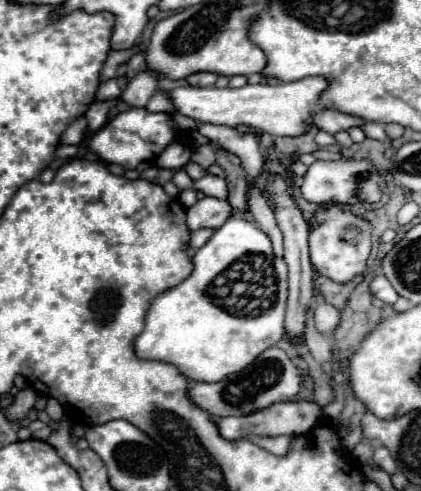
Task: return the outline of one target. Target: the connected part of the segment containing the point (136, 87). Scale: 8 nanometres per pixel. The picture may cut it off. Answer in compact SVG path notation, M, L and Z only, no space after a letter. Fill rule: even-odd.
M144 70L140 74L136 74L128 88L122 92L122 100L128 102L130 106L146 106L150 96L158 90L158 78L154 72Z

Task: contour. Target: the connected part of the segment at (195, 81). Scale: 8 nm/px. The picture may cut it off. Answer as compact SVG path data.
M194 72L186 80L190 82L190 86L212 86L216 82L216 78L218 76L212 72Z

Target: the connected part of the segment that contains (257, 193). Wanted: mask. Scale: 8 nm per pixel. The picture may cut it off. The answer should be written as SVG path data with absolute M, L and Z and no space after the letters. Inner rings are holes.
M254 184L248 186L248 206L254 214L254 222L270 236L272 244L274 244L274 252L276 256L282 256L282 232L280 228L276 226L276 220L274 220L274 214L268 206L268 202L264 200L262 196L262 190L258 190Z

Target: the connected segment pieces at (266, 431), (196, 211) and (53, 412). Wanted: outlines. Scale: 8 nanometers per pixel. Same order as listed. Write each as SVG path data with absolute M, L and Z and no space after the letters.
M296 400L296 402L278 402L272 404L270 408L262 408L262 412L254 412L254 416L228 416L226 420L216 420L220 434L226 440L240 440L246 436L268 436L268 438L276 438L276 436L300 436L306 434L308 430L312 430L318 422L322 420L322 408L316 402L308 402L308 400Z
M206 196L204 200L198 200L194 206L186 210L186 224L190 230L200 228L218 230L232 214L234 208L228 204L228 200L216 200Z
M48 398L48 404L46 404L46 412L48 412L48 416L50 416L54 422L62 420L62 416L64 416L64 410L62 410L60 402L58 402L58 400L54 400L54 398Z

